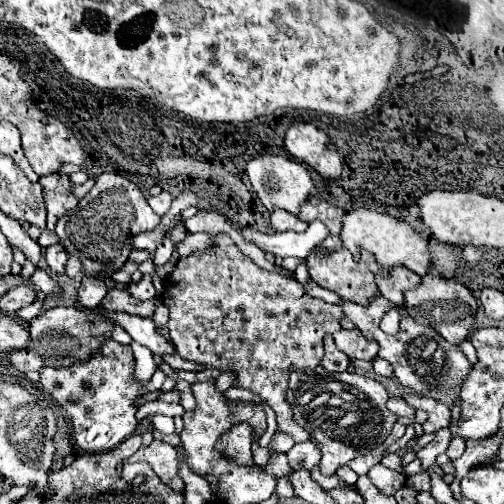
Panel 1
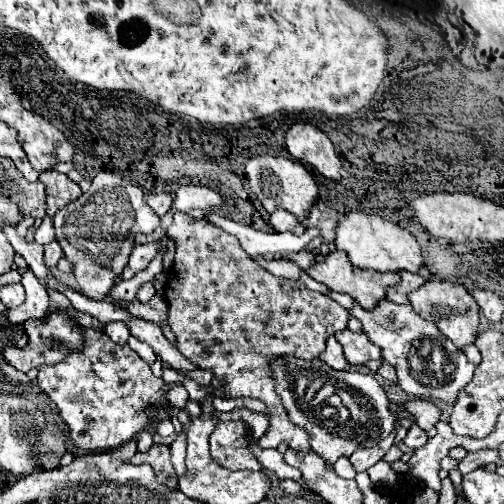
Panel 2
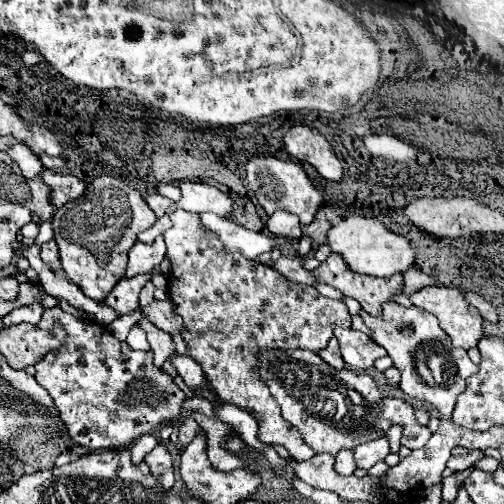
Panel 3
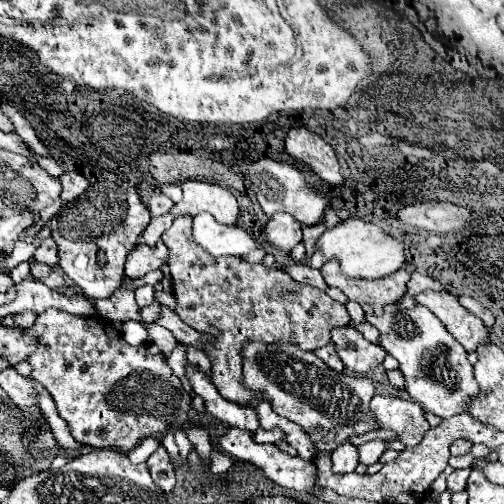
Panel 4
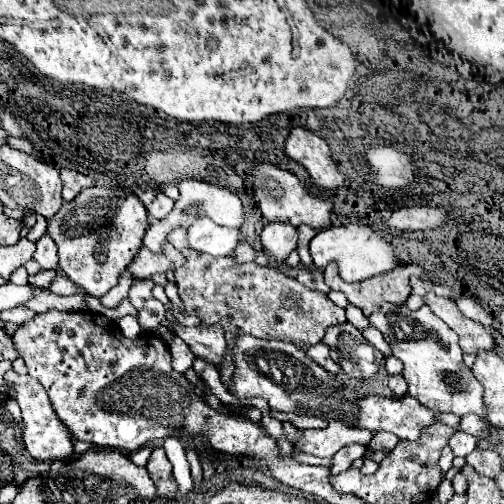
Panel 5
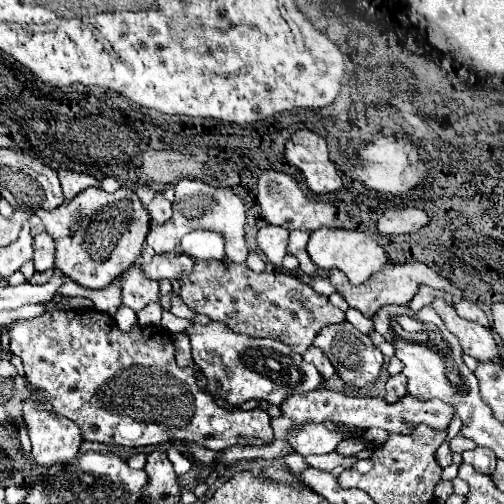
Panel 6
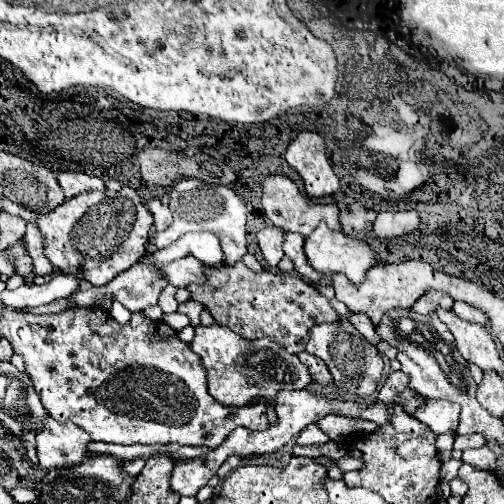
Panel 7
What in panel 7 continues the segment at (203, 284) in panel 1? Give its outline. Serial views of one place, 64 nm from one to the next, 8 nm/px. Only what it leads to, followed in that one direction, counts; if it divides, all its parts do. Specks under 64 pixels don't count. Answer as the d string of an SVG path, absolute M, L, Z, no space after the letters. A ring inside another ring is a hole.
M242 262L234 266L212 268L206 266L208 282L204 286L188 286L192 300L208 304L210 314L222 326L228 326L246 340L270 338L284 346L292 354L300 354L308 342L308 330L316 324L336 322L338 314L330 302L316 290L316 286L304 282L294 272L252 272Z

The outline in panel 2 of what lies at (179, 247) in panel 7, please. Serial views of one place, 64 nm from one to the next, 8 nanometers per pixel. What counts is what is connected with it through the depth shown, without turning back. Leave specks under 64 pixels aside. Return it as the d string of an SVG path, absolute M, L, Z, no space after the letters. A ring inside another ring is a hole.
M206 212L206 220L212 222L214 226L222 228L224 232L232 234L238 238L240 246L244 248L244 252L254 258L258 254L290 254L290 252L302 252L306 248L306 244L318 236L318 230L316 228L310 228L310 230L304 230L302 236L296 236L292 232L284 232L284 234L278 234L278 232L260 232L260 230L254 230L250 226L244 226L244 224L238 224L234 220L228 220L224 216L218 216L216 212Z

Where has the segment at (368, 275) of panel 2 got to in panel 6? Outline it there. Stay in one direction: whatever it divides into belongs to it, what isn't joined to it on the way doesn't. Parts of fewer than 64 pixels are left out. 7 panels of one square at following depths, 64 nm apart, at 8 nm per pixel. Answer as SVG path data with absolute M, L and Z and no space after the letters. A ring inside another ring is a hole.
M406 262L406 264L388 264L386 268L382 268L380 272L372 274L364 284L360 286L352 286L348 284L348 278L340 272L340 270L330 270L328 272L328 278L330 282L334 284L336 292L348 302L350 308L356 308L360 310L364 316L372 318L382 306L388 306L388 304L400 304L400 306L406 306L412 296L416 296L418 288L422 284L426 286L432 286L432 288L438 288L438 290L444 290L444 292L450 292L452 296L458 296L458 298L466 298L466 290L458 288L454 282L446 282L446 278L440 278L432 268L428 268L426 264L422 262Z

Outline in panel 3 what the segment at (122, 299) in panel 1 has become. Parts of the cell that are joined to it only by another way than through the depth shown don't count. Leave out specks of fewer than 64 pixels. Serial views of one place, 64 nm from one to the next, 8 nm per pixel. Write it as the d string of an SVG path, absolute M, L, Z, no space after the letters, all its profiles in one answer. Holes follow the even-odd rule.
M154 300L146 308L142 308L142 312L160 330L170 332L170 334L176 334L176 336L182 336L184 334L184 324L180 324L180 316L174 314L174 308L172 308L172 302L170 300L166 300L166 302Z

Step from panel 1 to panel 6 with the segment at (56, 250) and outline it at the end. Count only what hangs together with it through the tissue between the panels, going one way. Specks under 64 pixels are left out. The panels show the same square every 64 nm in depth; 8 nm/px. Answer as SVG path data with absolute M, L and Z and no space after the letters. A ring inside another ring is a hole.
M40 232L32 238L32 246L34 246L36 272L54 270L54 240L46 232Z

